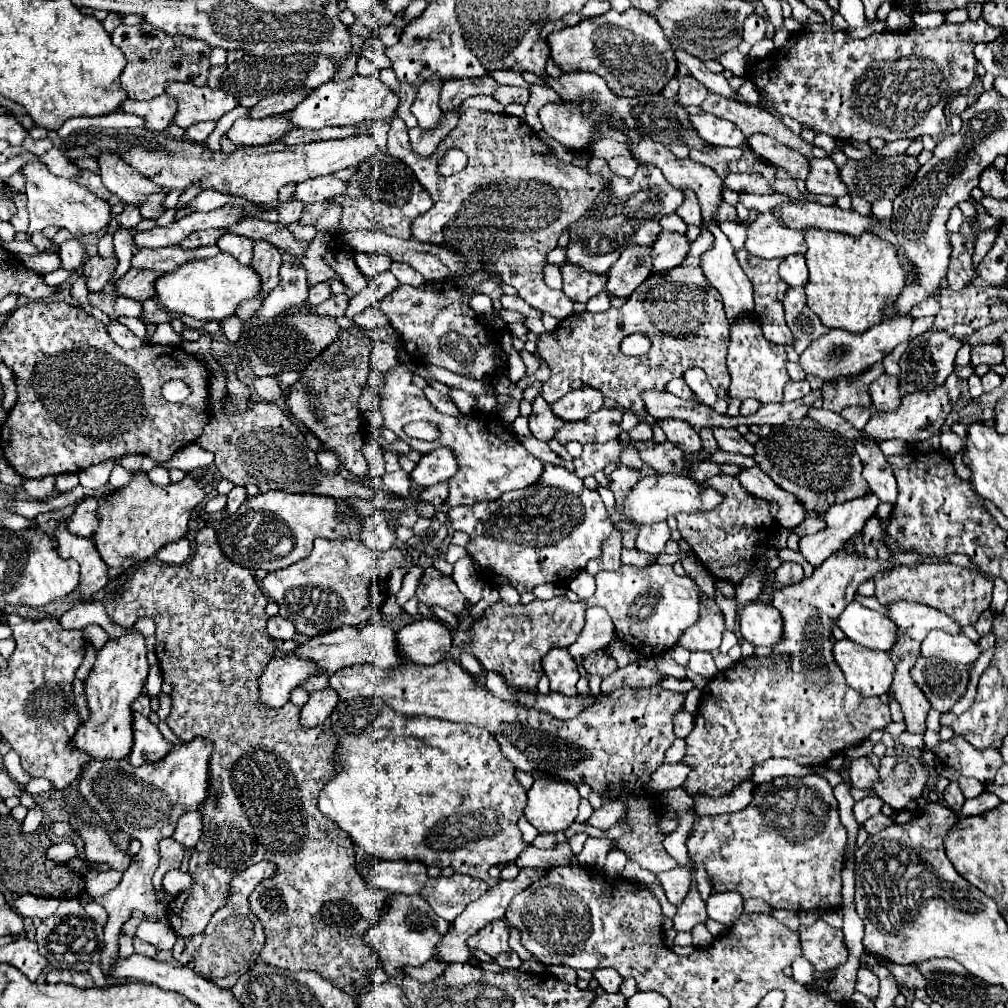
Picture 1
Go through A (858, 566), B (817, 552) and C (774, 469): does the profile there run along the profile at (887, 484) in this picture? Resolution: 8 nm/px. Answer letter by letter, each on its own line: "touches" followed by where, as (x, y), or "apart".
A: apart
B: touches (875, 495)
C: touches (861, 465)

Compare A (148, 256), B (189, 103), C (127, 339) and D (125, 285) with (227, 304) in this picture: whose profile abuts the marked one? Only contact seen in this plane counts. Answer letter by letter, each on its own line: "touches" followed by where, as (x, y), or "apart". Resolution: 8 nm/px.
A: touches (190, 259)
B: apart
C: apart
D: touches (153, 285)

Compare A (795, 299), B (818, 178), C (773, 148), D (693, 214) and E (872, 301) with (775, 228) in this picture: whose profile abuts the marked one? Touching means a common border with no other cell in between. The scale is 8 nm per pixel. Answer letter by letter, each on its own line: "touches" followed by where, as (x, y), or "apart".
A: apart
B: apart
C: apart
D: apart
E: touches (804, 242)

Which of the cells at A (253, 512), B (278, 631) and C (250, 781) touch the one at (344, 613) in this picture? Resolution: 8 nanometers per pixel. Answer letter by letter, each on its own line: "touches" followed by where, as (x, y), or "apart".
A: touches (312, 549)
B: touches (289, 621)
C: touches (263, 590)

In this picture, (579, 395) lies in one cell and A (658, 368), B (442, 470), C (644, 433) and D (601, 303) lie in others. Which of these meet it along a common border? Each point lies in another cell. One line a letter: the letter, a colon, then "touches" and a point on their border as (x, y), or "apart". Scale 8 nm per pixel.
A: touches (596, 388)
B: apart
C: apart
D: apart

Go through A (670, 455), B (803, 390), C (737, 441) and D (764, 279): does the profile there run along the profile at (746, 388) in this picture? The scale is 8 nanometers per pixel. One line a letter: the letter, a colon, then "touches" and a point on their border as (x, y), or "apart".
A: apart
B: touches (783, 389)
C: apart
D: touches (763, 332)

